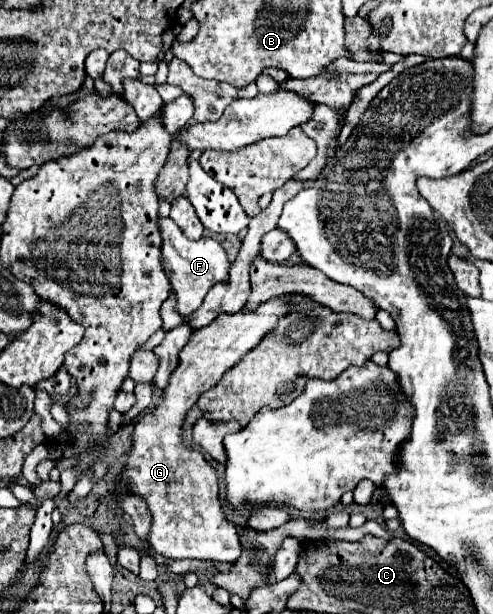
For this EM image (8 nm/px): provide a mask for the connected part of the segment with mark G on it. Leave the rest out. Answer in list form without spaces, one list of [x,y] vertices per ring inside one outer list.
[[[284,293],[260,303],[258,309],[242,307],[234,315],[218,315],[214,323],[196,329],[180,351],[178,371],[170,377],[160,405],[136,423],[134,445],[124,469],[124,483],[144,497],[152,511],[148,543],[158,555],[168,559],[212,559],[228,563],[234,563],[240,557],[240,537],[234,525],[226,521],[218,501],[216,471],[204,461],[202,453],[192,451],[182,443],[182,423],[198,397],[214,387],[224,371],[236,365],[246,351],[254,349],[268,333],[272,333],[298,299],[302,299],[300,293]]]

